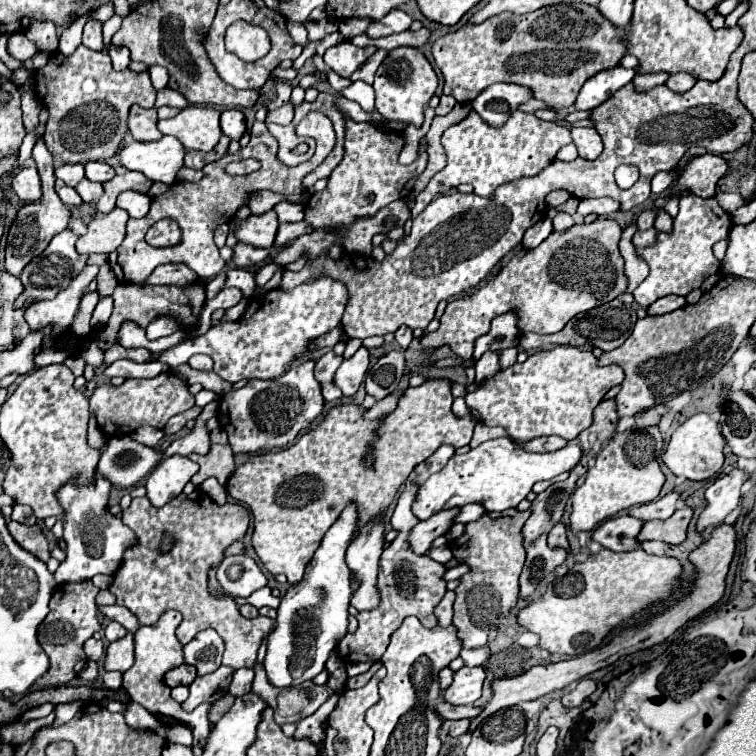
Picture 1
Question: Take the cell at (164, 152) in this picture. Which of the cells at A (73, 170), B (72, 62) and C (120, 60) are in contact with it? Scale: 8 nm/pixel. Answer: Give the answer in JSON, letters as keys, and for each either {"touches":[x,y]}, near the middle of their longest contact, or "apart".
{"A":"apart","B":{"touches":[120,146]},"C":"apart"}

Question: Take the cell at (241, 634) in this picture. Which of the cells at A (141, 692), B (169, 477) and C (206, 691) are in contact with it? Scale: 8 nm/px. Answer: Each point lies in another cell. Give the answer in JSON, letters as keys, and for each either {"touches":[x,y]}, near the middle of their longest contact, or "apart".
{"A":{"touches":[177,625]},"B":{"touches":[164,504]},"C":{"touches":[228,666]}}

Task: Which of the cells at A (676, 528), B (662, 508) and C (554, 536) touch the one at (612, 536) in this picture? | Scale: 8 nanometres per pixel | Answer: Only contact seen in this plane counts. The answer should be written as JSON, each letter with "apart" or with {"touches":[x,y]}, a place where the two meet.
{"A":{"touches":[638,531]},"B":{"touches":[634,517]},"C":"apart"}

